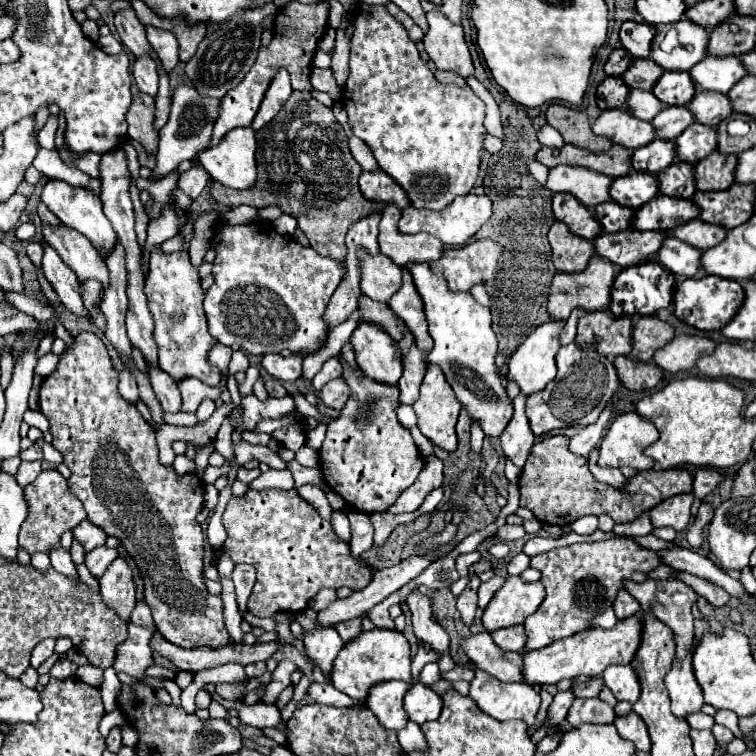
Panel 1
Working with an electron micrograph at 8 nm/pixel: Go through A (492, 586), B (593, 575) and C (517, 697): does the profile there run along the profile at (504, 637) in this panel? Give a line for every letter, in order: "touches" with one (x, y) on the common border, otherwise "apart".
A: apart
B: touches (526, 637)
C: apart

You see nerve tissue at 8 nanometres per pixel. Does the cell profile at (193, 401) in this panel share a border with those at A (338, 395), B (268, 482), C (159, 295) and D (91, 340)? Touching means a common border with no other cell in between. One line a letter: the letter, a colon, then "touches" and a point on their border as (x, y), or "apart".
A: apart
B: apart
C: touches (199, 380)
D: apart

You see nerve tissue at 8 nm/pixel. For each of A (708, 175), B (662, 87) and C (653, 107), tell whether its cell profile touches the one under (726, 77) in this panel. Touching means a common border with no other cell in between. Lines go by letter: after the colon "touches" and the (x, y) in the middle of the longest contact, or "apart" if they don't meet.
A: apart
B: touches (692, 80)
C: apart

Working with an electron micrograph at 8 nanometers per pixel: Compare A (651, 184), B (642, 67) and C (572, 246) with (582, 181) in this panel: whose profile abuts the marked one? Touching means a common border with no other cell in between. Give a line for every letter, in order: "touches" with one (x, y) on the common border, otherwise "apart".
A: touches (608, 189)
B: apart
C: apart

